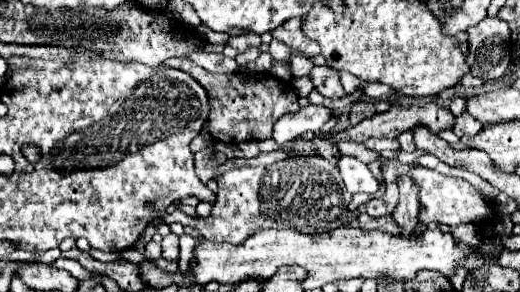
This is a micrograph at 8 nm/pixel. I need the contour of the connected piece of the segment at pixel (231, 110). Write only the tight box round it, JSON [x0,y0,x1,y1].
[163,57,297,145]

